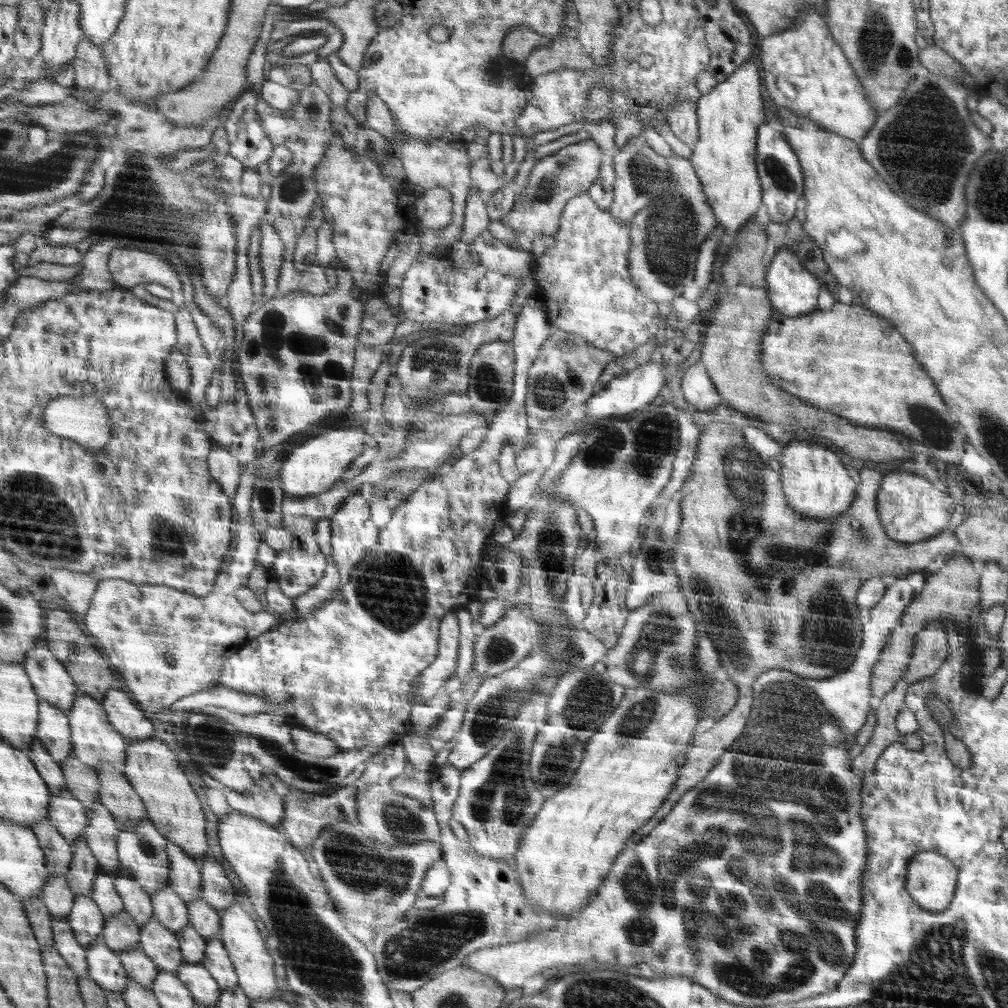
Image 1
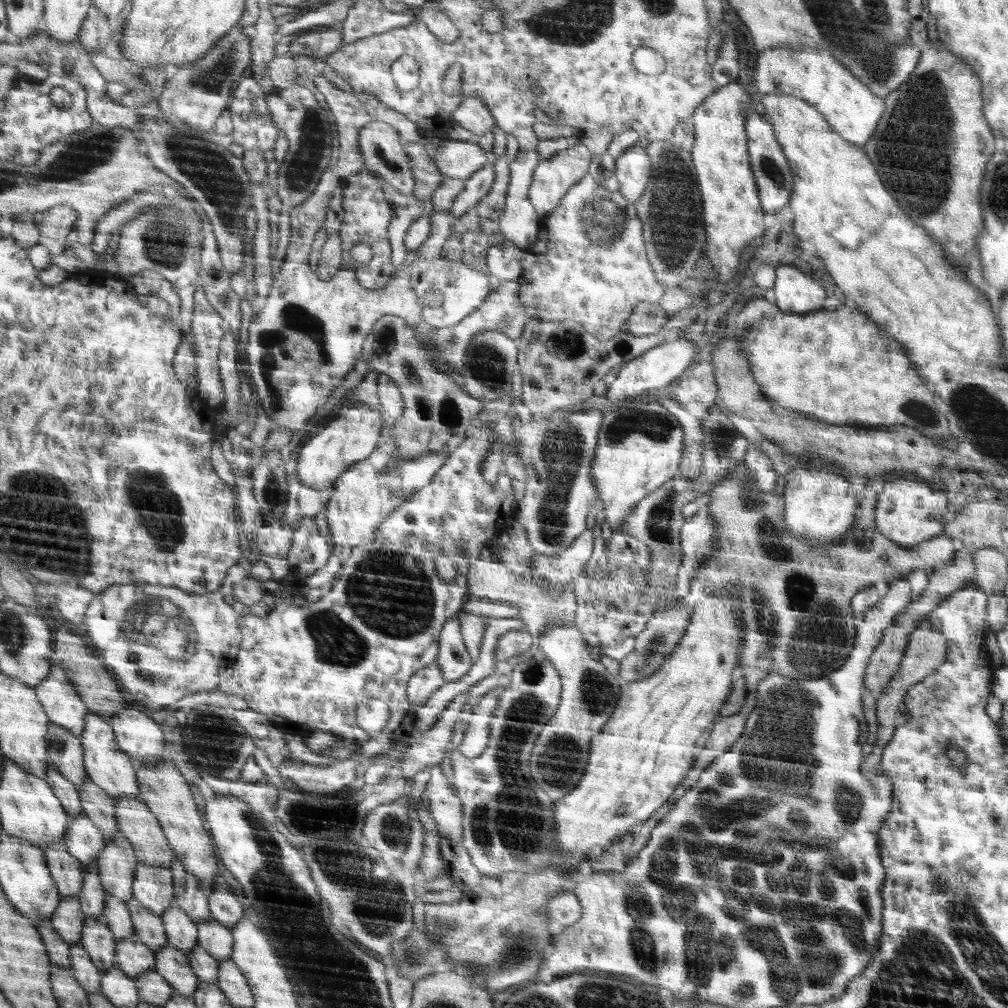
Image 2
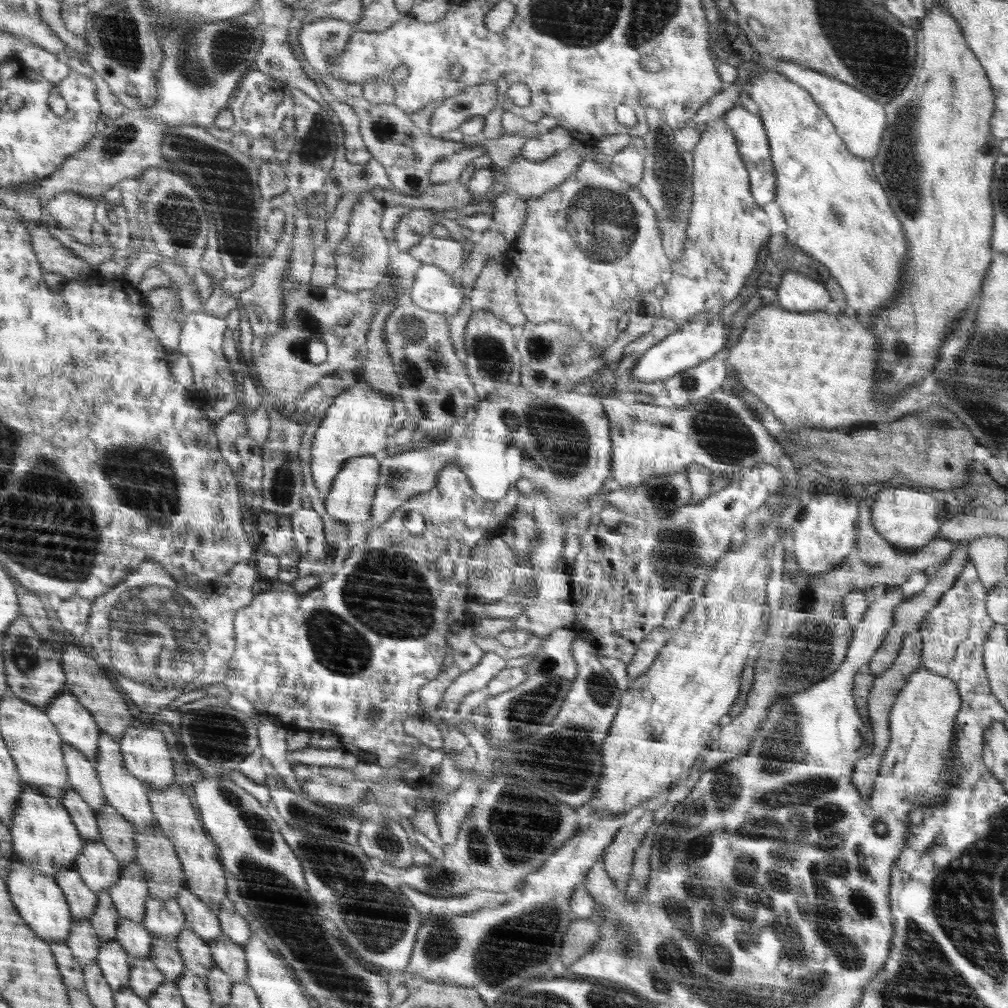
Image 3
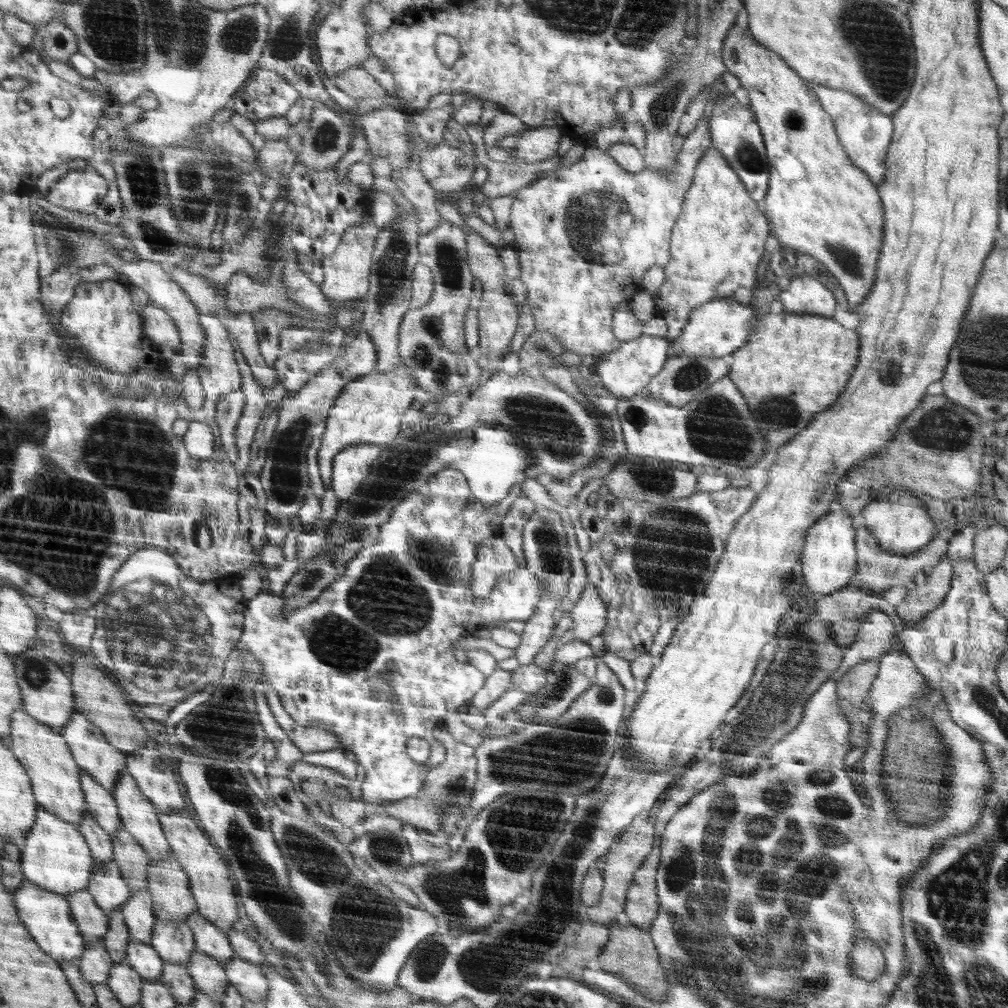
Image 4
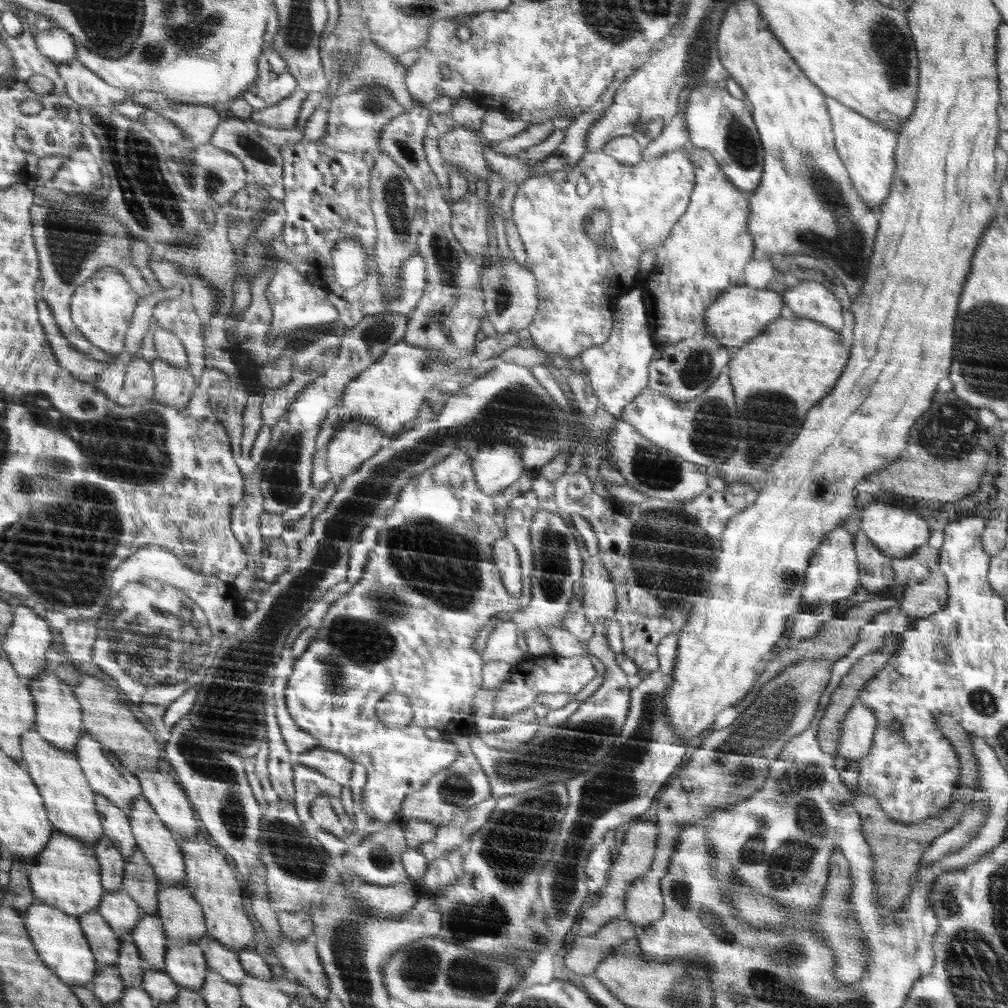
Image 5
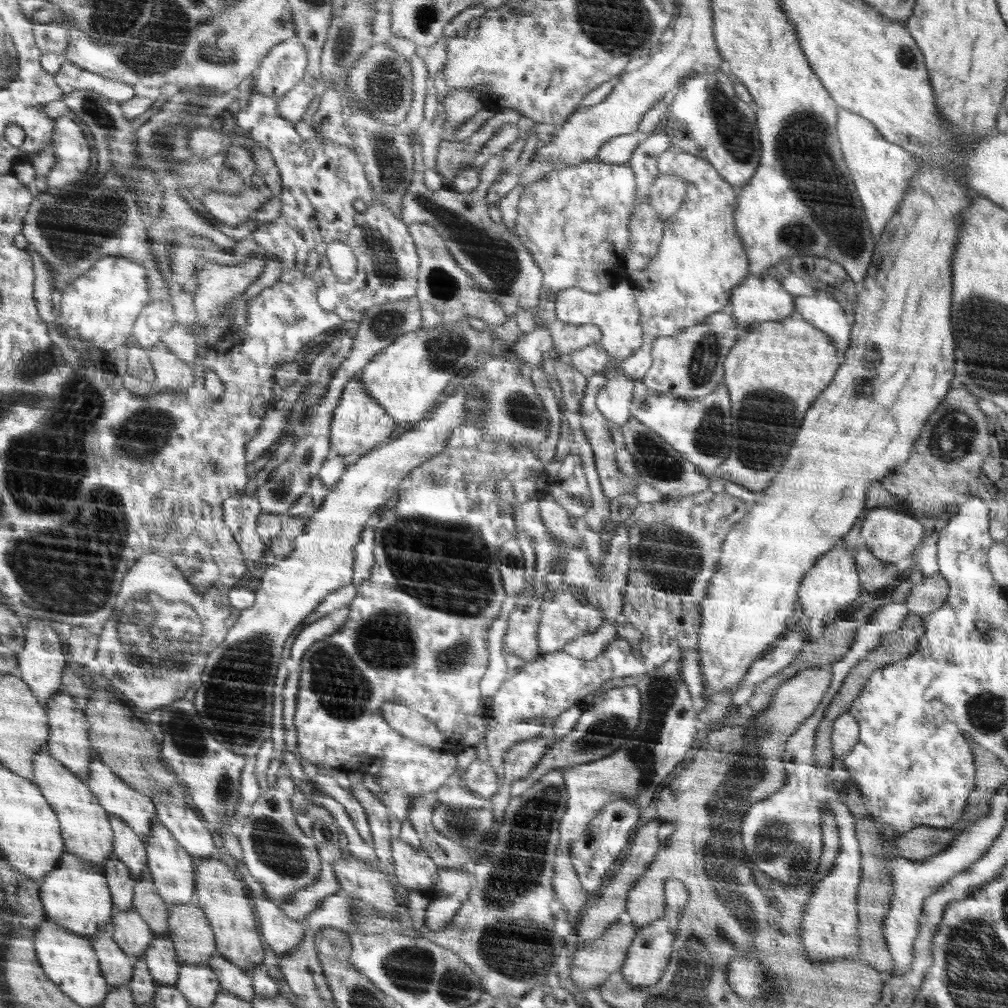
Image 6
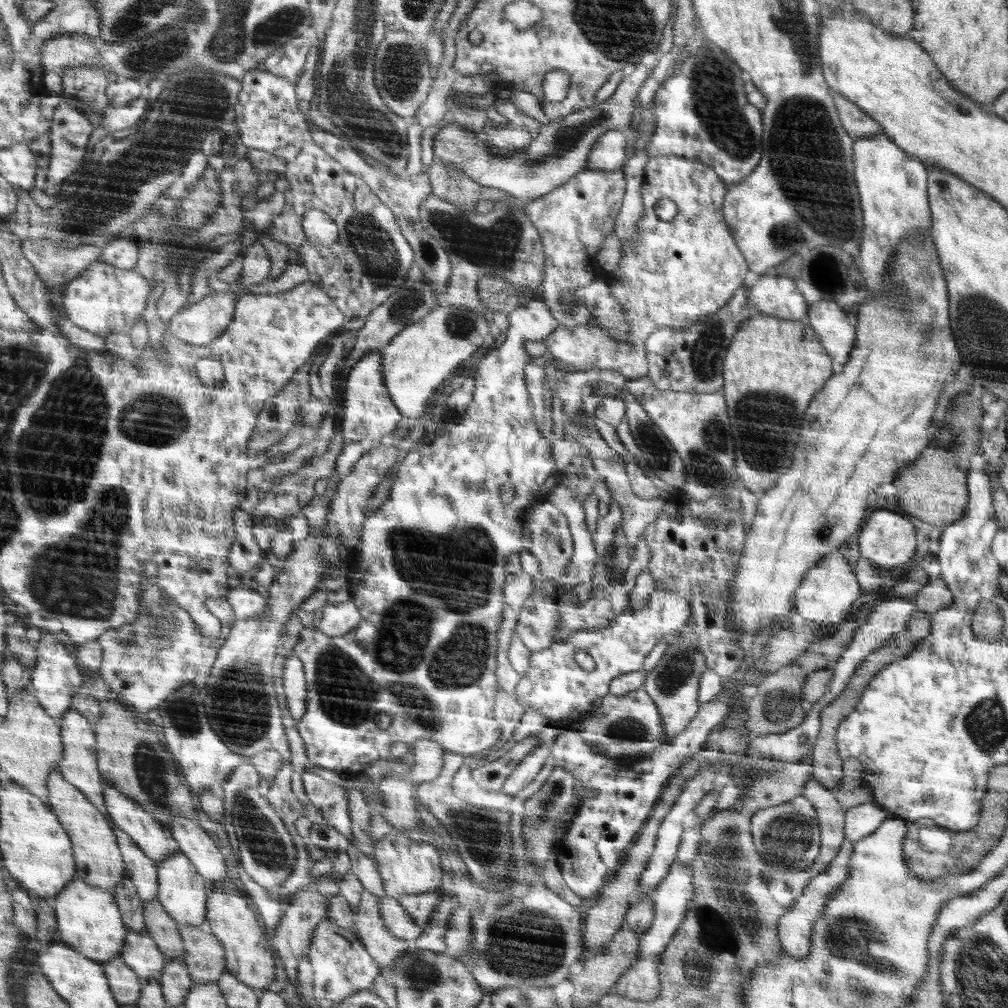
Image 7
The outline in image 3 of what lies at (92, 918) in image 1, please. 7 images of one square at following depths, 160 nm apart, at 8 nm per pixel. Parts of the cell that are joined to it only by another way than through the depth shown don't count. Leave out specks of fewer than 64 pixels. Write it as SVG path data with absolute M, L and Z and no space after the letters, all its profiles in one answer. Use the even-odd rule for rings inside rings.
M116 939L100 941L95 962L114 992L122 987L129 988L130 976L130 956L118 943Z

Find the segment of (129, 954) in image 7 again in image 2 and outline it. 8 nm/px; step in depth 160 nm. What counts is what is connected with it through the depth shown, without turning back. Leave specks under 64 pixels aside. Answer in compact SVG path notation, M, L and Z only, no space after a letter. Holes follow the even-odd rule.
M84 813L70 816L70 819L61 842L79 860L82 868L86 868L91 862L96 864L98 853L105 847L105 836Z

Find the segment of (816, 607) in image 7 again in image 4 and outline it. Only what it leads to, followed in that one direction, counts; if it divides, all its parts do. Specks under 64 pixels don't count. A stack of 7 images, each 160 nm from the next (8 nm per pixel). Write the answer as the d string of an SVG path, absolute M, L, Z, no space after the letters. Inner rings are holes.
M848 514L824 515L824 520L812 528L812 536L808 536L808 548L804 548L804 576L808 576L809 591L817 597L831 595L848 584L850 576L856 572L856 530L852 516Z

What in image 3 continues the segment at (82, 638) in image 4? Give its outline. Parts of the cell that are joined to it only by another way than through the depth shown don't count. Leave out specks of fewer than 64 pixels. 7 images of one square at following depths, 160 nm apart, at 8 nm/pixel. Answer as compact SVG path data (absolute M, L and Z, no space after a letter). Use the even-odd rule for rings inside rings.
M71 596L68 599L61 599L58 605L58 618L64 624L64 628L74 634L74 636L82 636L86 632L86 622L89 622L88 616L91 616L91 600L82 598L81 596Z

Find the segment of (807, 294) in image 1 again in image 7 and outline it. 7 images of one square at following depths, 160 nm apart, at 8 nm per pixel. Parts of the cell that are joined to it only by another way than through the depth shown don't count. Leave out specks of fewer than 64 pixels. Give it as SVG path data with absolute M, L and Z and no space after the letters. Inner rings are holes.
M834 301L809 303L806 318L819 334L832 360L846 365L854 348L854 326L848 324L847 314Z

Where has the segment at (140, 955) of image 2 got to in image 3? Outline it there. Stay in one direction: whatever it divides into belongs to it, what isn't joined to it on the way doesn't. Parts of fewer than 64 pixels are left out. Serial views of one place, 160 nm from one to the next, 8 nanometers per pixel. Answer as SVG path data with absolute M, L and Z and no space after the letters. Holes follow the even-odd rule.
M130 958L129 988L144 1000L162 984L165 978L150 958Z

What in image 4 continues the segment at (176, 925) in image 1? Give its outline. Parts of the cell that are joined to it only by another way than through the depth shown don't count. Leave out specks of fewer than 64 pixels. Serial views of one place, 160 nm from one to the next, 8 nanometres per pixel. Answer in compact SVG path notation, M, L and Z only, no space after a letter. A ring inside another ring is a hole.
M196 947L187 962L187 971L198 990L221 1002L229 984L222 964Z

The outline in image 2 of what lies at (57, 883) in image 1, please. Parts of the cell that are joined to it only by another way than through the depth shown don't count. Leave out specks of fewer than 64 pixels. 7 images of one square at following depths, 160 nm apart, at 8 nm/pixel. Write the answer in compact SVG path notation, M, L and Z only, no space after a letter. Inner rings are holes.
M64 898L54 910L54 916L50 922L54 930L66 941L68 946L82 944L82 927L86 916L82 913L81 904L77 898Z

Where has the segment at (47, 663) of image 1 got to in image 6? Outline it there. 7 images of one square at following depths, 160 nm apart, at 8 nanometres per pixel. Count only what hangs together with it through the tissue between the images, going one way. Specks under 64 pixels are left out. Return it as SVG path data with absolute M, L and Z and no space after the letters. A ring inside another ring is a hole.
M95 756L94 762L90 764L90 778L88 778L88 788L95 793L95 797L99 803L107 809L108 813L117 815L145 842L152 836L152 828L154 828L154 820L156 820L155 804L151 797L145 793L141 793L137 789L133 789L131 785L121 778L117 773L104 764L104 761Z

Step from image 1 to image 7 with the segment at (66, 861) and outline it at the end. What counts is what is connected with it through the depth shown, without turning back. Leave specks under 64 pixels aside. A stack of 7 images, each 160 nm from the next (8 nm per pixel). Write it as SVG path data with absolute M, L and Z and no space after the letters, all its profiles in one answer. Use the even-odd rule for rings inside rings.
M121 958L102 965L119 1006L136 1005L140 998L142 979Z

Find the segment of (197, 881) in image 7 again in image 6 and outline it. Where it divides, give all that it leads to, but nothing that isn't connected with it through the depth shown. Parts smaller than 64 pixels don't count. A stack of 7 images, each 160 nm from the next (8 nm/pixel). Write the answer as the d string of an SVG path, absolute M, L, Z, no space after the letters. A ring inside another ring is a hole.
M156 818L152 836L145 840L147 866L151 870L153 884L158 895L168 906L196 902L196 861L194 857L172 836L171 831Z

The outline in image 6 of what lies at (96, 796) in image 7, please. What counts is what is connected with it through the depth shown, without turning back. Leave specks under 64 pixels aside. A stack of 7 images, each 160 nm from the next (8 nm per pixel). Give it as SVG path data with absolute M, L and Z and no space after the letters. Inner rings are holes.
M60 691L46 704L49 716L50 734L46 750L52 757L59 760L67 769L71 769L80 780L88 784L90 778L90 745L88 744L89 722L82 710L78 710L76 702L66 691Z

